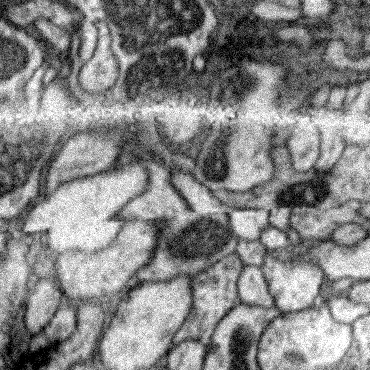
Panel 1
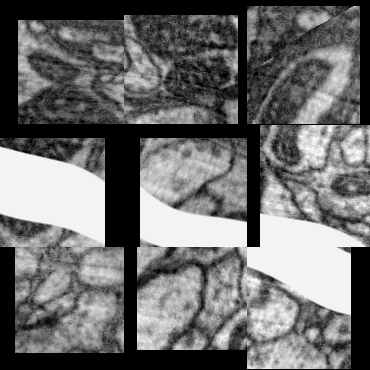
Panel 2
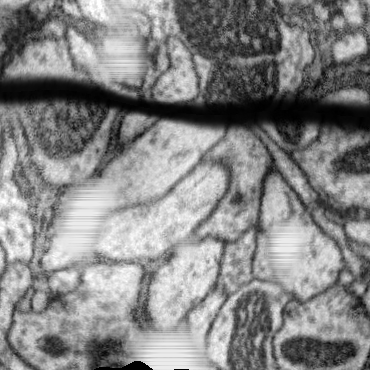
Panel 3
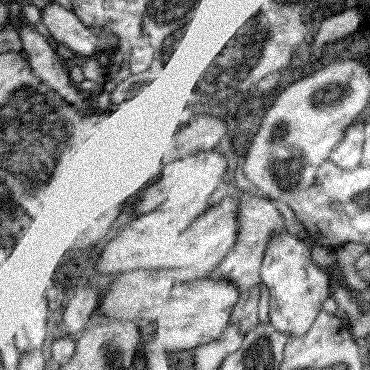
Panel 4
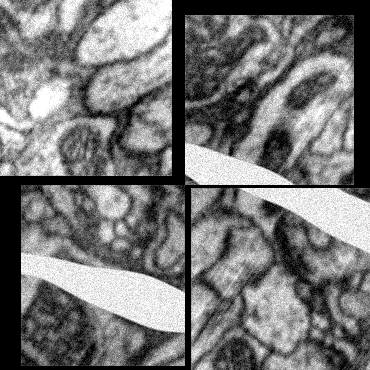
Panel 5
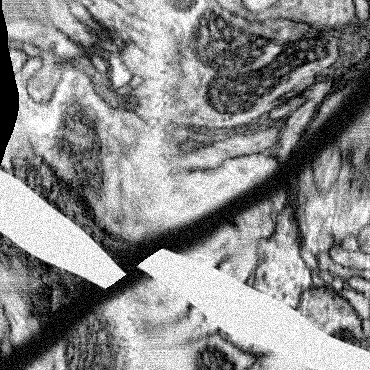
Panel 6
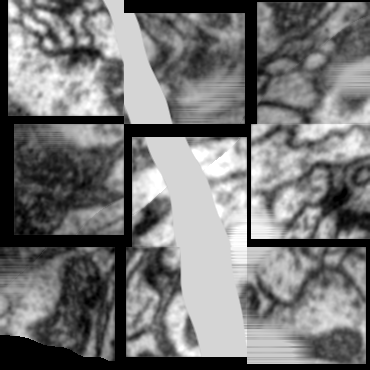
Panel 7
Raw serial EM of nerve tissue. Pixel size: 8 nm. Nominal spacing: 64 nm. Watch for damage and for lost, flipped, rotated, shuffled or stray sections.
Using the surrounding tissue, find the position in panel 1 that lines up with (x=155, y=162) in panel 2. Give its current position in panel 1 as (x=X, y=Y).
(x=72, y=188)

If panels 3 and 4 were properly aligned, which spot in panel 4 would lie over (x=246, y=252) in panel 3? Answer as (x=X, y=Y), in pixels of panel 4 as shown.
(x=251, y=301)

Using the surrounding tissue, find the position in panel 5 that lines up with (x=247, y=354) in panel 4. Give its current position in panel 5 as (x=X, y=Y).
(x=221, y=356)

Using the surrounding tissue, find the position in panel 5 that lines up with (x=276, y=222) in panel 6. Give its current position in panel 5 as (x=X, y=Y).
(x=269, y=276)

